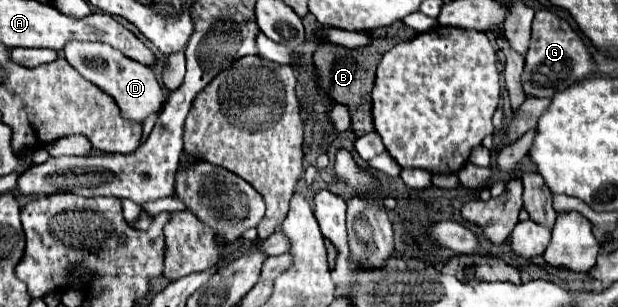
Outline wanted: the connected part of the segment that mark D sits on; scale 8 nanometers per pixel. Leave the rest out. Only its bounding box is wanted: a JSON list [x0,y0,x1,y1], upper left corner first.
[63,42,165,122]

